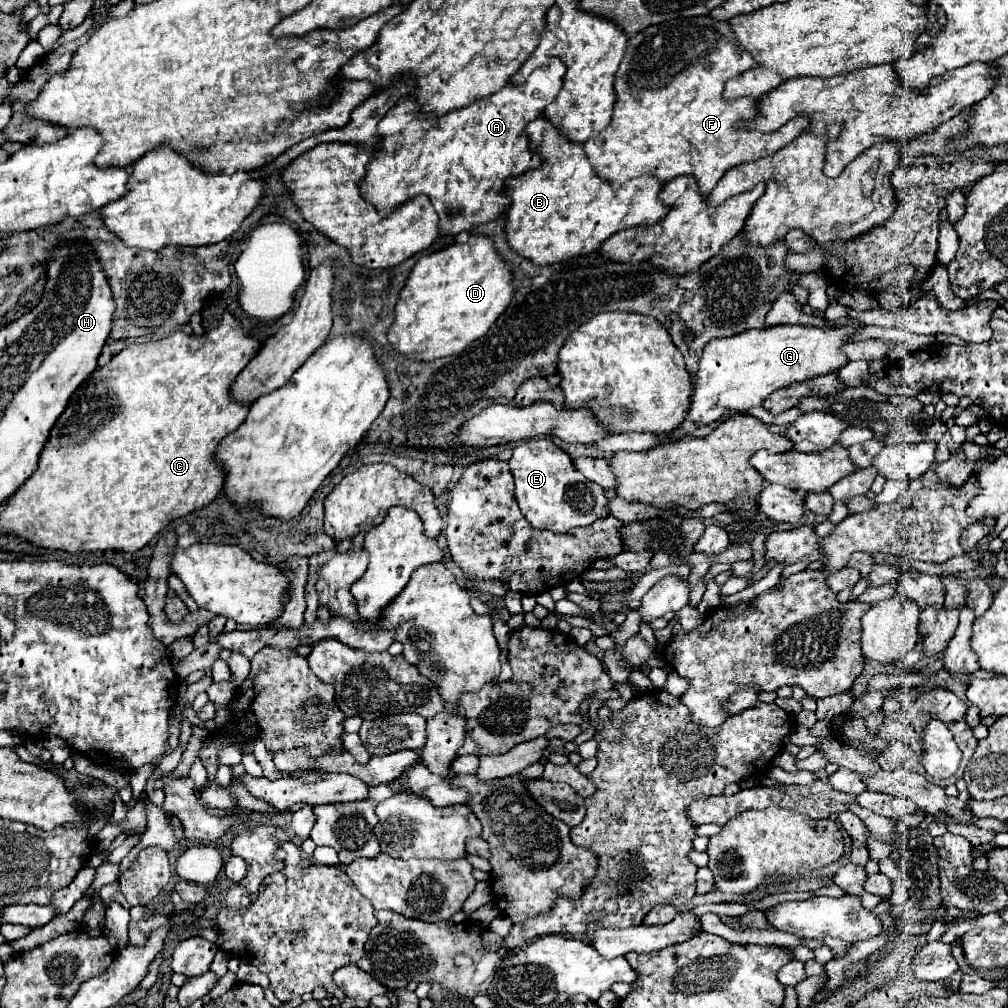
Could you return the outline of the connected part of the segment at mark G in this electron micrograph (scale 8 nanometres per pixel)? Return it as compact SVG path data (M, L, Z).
M828 324L824 328L814 326L774 326L764 330L748 330L736 334L732 338L716 338L706 344L704 354L700 358L700 370L694 376L694 392L692 392L692 406L688 418L698 424L710 424L720 420L726 412L744 412L752 406L760 406L766 396L774 390L810 380L814 376L826 376L834 370L840 370L850 360L842 354L842 346L858 332L854 326L834 326Z

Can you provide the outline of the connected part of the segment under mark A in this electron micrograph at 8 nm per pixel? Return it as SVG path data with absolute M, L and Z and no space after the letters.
M550 58L550 64L544 68L536 68L524 84L506 84L496 94L478 100L468 108L454 110L442 118L422 118L416 112L418 104L412 98L402 98L378 122L380 148L372 156L372 162L368 162L366 178L362 178L362 182L358 184L362 196L382 214L382 218L386 218L390 210L396 210L414 196L428 196L440 216L440 236L458 236L460 232L468 232L470 228L496 220L510 206L510 200L504 194L504 180L540 166L540 156L528 150L528 136L524 128L528 122L542 116L544 108L558 96L564 74L564 62L558 58Z

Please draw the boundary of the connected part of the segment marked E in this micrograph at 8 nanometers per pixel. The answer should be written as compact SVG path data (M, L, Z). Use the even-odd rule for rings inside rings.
M546 438L528 440L514 448L508 464L516 482L514 494L518 506L532 528L566 534L576 526L590 526L592 522L610 516L604 488L584 478L574 468L570 456L562 452L554 442Z

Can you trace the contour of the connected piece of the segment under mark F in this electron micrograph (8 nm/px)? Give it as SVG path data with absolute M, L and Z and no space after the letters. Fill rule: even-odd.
M708 16L698 18L678 18L646 28L628 38L626 54L614 78L616 106L608 128L584 144L584 154L596 174L610 184L624 184L630 178L652 174L662 184L676 176L694 176L698 182L698 192L702 196L710 194L716 182L734 166L750 160L766 158L778 152L782 146L790 144L808 126L808 118L796 116L792 122L784 124L772 134L762 134L758 130L734 130L734 124L752 120L756 114L756 98L724 100L724 84L730 78L754 68L756 62L748 52L736 48L734 32L728 22L716 22Z

